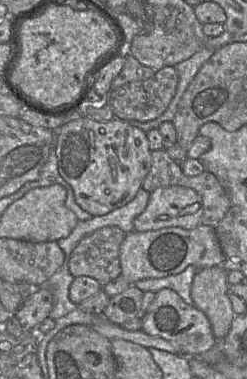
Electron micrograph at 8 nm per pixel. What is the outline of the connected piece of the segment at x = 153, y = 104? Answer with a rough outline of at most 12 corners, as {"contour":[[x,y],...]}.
{"contour":[[174,66],[111,89],[120,120],[151,121],[166,111],[177,84]]}

